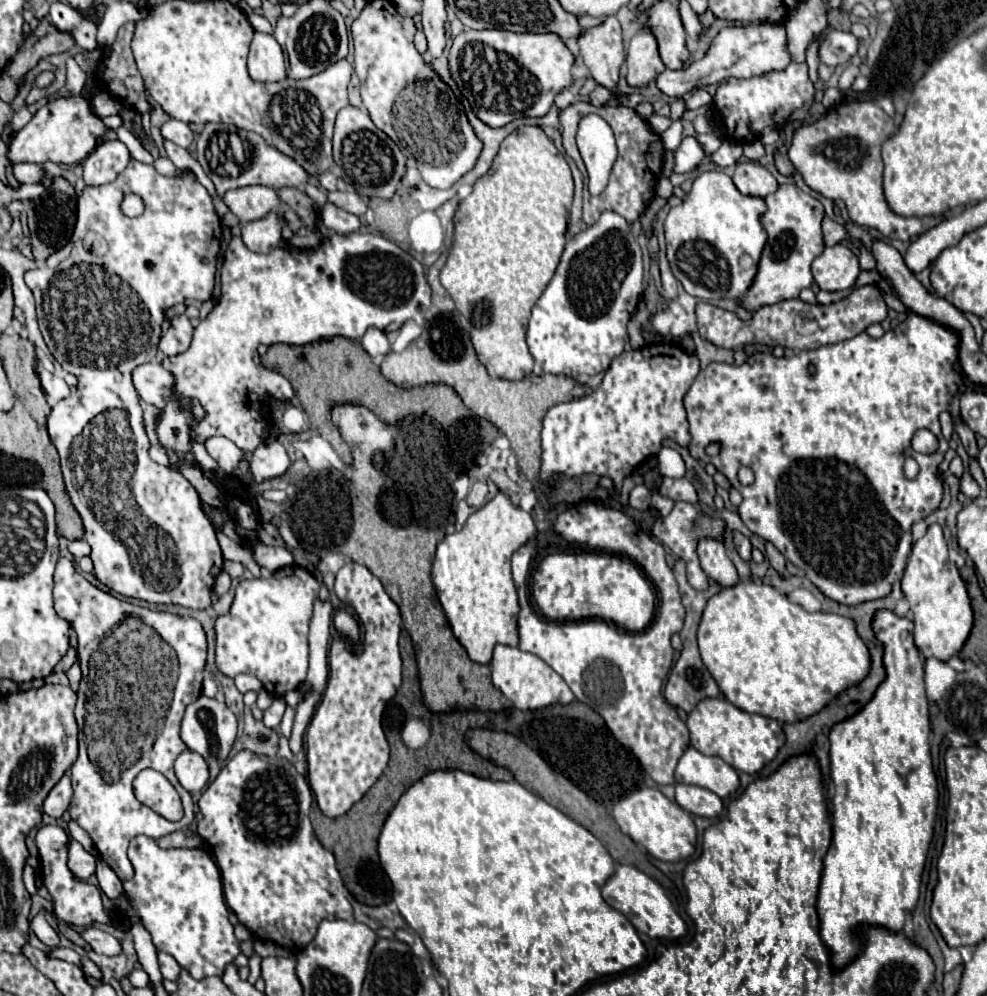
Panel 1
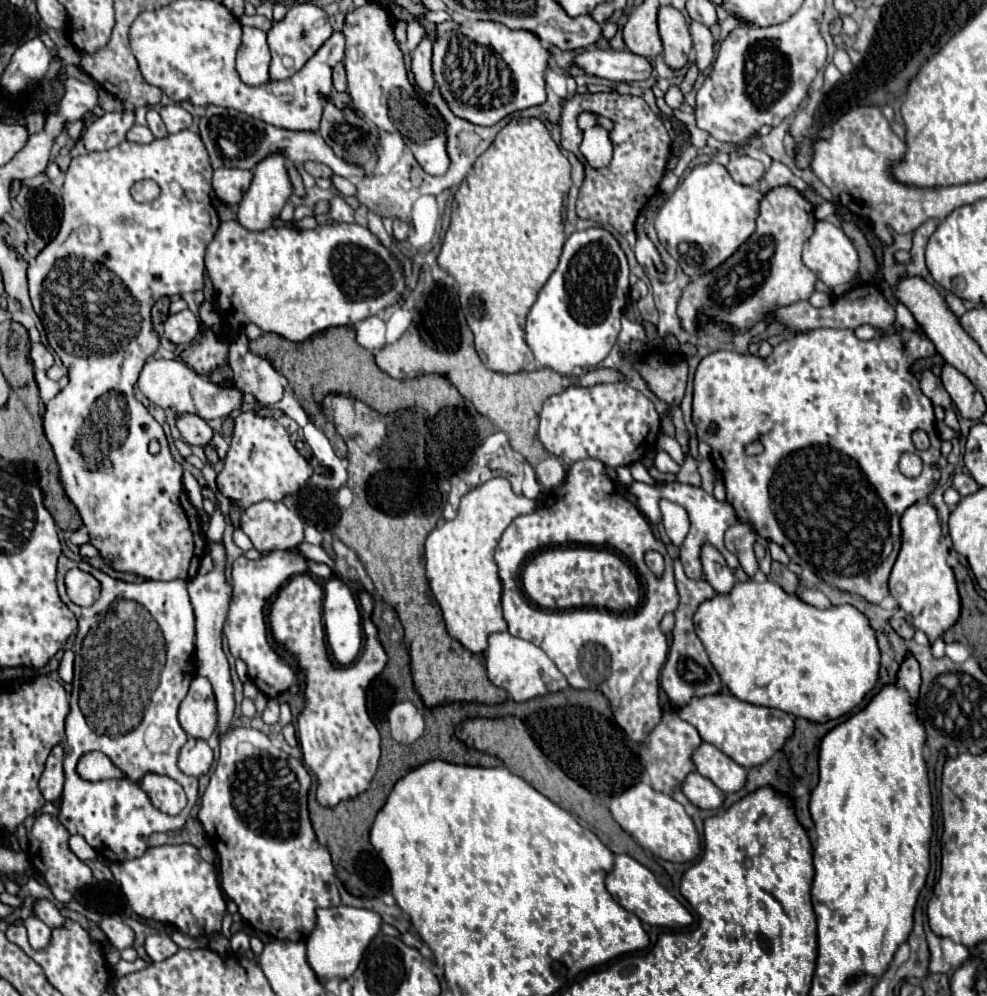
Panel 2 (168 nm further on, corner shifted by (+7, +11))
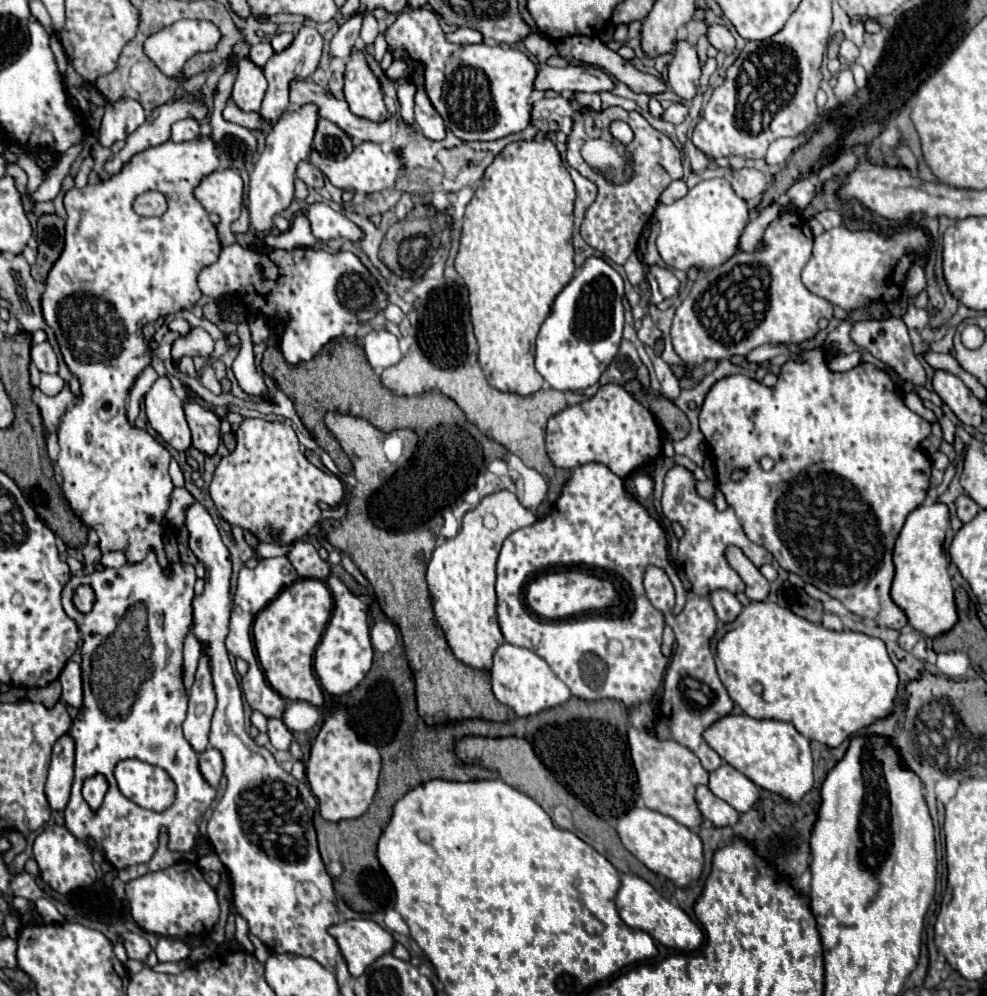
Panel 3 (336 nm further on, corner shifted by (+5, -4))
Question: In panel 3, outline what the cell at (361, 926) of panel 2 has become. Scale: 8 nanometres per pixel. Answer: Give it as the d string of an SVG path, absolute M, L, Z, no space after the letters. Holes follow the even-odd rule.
M365 918L339 922L329 928L329 934L337 940L341 956L353 978L361 976L369 964L389 952L395 944L391 932Z

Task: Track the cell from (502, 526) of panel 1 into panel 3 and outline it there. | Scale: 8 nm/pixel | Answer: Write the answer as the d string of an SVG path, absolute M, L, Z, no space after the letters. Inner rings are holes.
M501 490L489 494L479 502L477 508L469 510L463 516L463 526L459 534L437 546L431 556L431 562L427 564L427 585L431 592L435 618L443 628L453 654L467 666L489 670L493 652L499 644L505 642L495 610L495 562L503 540L511 532L531 526L535 520L535 514L523 508L513 492ZM487 514L495 516L495 528L487 528L483 524L483 518Z

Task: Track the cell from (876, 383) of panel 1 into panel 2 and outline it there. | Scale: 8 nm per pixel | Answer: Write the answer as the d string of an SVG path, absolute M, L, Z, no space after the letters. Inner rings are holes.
M813 329L807 333L799 333L791 339L781 341L773 353L767 359L761 359L759 355L741 355L735 351L715 351L711 355L707 355L695 373L695 391L693 391L693 419L697 423L697 439L709 443L711 447L711 461L715 465L715 469L721 473L723 483L725 483L725 493L727 493L727 501L735 507L737 515L749 523L755 533L767 541L773 541L777 545L781 545L785 549L785 553L789 555L789 559L805 569L811 569L815 575L819 575L825 583L837 585L839 589L847 591L847 593L857 593L863 599L867 599L869 603L881 603L887 595L887 579L889 573L893 569L895 563L895 555L897 549L901 547L901 515L903 511L917 503L921 497L927 497L931 493L931 485L935 485L939 481L939 447L941 447L941 439L935 433L935 415L933 415L933 405L931 401L921 393L919 389L919 381L911 375L909 367L913 363L913 359L923 359L923 357L931 357L935 355L935 345L921 333L921 331L903 331L901 335L885 335L879 339L871 339L871 341L861 341L855 337L855 333L851 329ZM715 423L717 431L711 433L709 425ZM923 429L929 439L931 439L931 447L927 451L921 451L921 459L923 459L923 473L917 479L907 479L901 471L899 471L899 457L907 451L915 453L915 445L911 441L913 431ZM759 441L765 449L759 455L747 455L745 447L749 443Z

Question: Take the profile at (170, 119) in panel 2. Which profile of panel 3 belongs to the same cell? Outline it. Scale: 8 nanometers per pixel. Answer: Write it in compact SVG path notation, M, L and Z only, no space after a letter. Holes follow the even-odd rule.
M185 118L179 120L171 126L171 140L173 142L187 142L187 140L195 140L199 136L199 124L193 118Z

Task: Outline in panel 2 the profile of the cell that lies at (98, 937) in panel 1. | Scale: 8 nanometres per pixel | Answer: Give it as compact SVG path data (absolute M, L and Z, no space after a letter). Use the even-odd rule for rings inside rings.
M105 917L105 919L99 923L99 927L105 931L105 935L109 937L109 941L111 941L119 951L125 949L125 947L131 947L133 941L135 941L133 929L131 929L127 923L123 923L121 919Z

